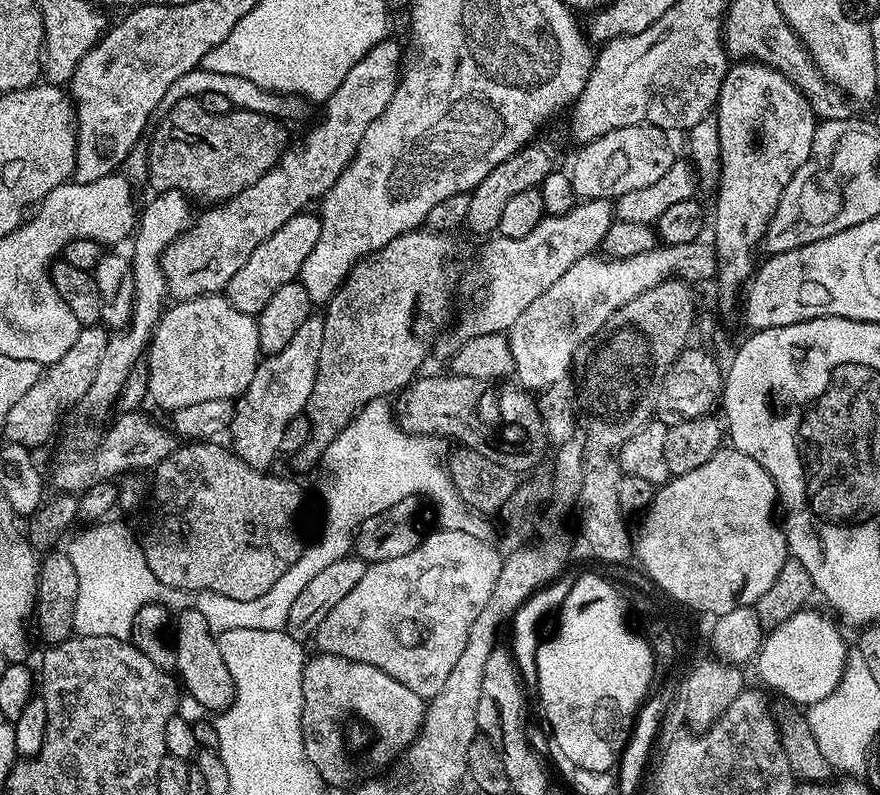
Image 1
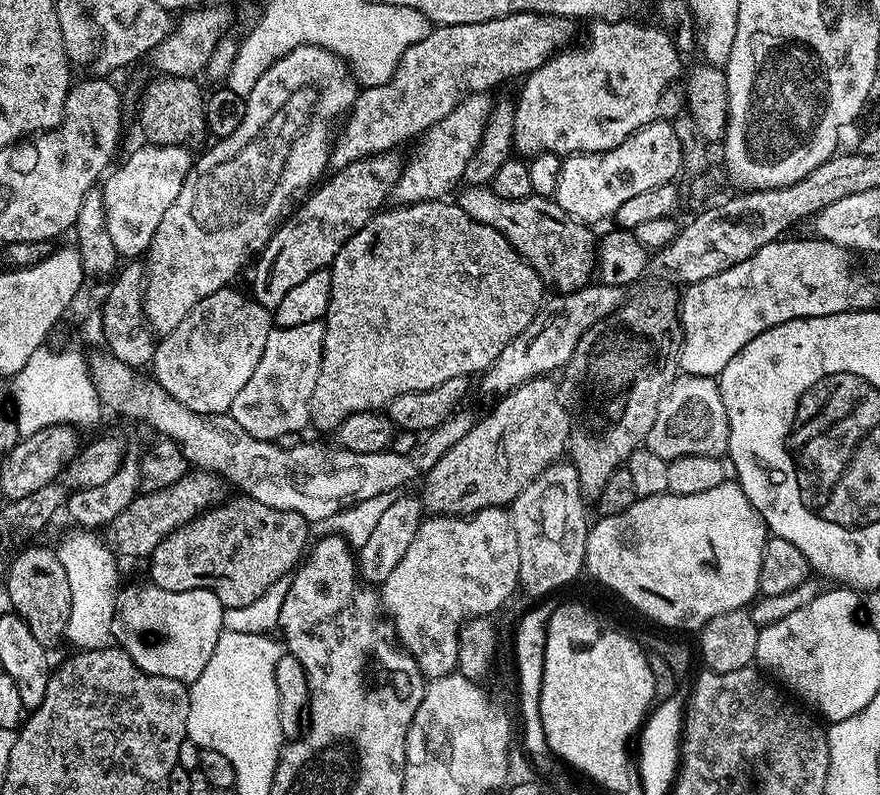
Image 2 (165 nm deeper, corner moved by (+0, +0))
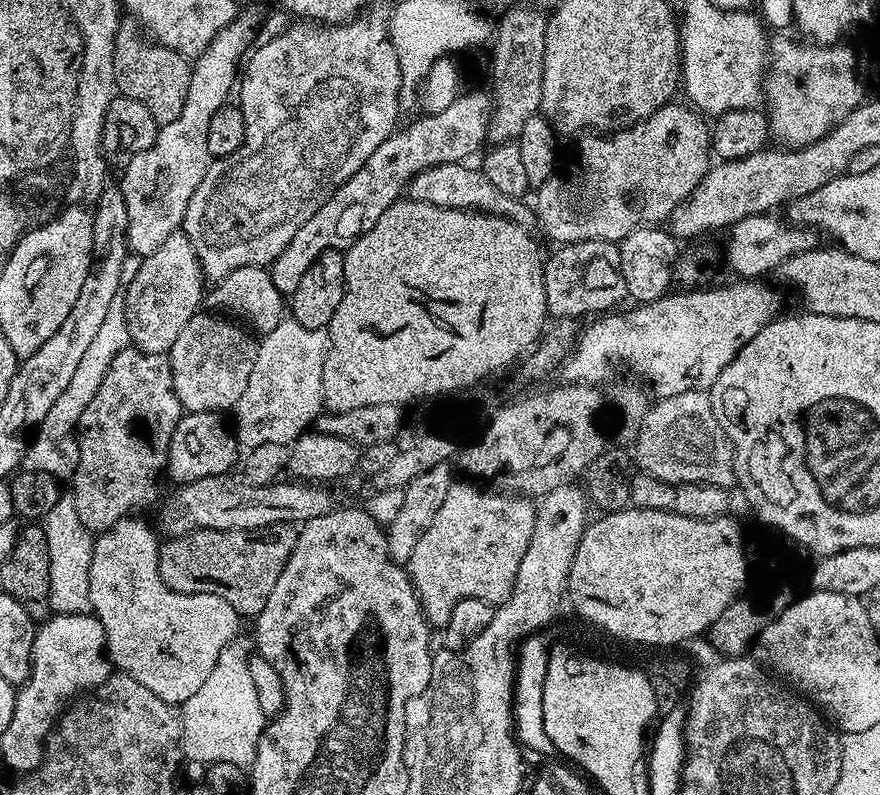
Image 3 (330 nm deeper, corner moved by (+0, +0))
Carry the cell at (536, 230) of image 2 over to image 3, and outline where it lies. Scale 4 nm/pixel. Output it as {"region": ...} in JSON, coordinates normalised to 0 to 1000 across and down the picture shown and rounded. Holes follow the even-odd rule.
{"region":[[[531,205],[522,206],[499,206],[489,209],[464,228],[461,238],[463,250],[470,254],[480,254],[489,259],[502,259],[503,262],[519,262],[520,264],[532,264],[533,267],[555,267],[558,272],[569,272],[576,277],[583,277],[594,287],[603,288],[607,282],[607,267],[594,255],[592,248],[570,244],[570,239],[564,238],[552,224],[552,219],[544,210],[531,211]]]}

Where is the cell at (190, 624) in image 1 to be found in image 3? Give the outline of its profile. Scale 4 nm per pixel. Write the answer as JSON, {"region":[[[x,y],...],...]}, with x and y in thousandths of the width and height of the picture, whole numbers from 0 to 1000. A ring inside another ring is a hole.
{"region":[[[147,647],[130,660],[108,675],[105,687],[105,701],[102,702],[102,757],[105,758],[103,769],[116,782],[118,789],[118,808],[120,811],[120,824],[128,836],[140,849],[152,853],[152,858],[161,858],[161,863],[166,863],[166,868],[180,873],[180,878],[184,878],[184,883],[197,888],[208,888],[213,881],[220,878],[220,872],[230,863],[230,858],[234,858],[239,843],[243,843],[243,838],[248,833],[248,828],[260,814],[259,810],[268,800],[268,794],[273,790],[275,776],[272,770],[266,767],[266,762],[261,762],[261,757],[257,757],[257,752],[248,752],[248,747],[234,747],[226,745],[225,747],[211,747],[210,745],[199,745],[189,737],[189,732],[184,732],[184,727],[180,722],[180,702],[182,701],[183,681],[177,679],[180,669],[176,663],[173,664],[164,654],[158,654],[158,648]]]}

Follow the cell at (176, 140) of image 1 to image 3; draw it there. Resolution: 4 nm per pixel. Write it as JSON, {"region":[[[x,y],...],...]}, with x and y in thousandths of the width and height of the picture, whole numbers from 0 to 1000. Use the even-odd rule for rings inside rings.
{"region":[[[138,24],[134,43],[130,48],[130,98],[135,119],[152,123],[152,128],[161,128],[170,143],[175,143],[178,157],[192,156],[207,143],[207,133],[211,133],[211,113],[216,113],[216,93],[218,81],[215,72],[202,68],[189,58],[161,43],[161,35],[153,24]]]}

